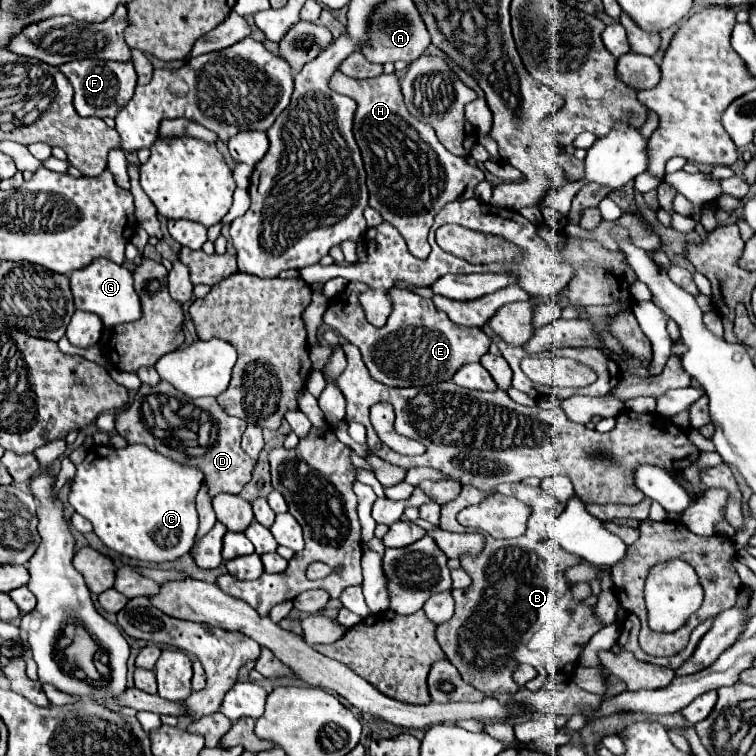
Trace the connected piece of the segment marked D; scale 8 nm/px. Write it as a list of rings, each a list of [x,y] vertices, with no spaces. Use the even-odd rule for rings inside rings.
[[[160,381],[156,387],[142,385],[134,397],[134,403],[116,415],[116,431],[128,443],[142,443],[178,463],[198,467],[204,473],[204,483],[208,483],[210,497],[218,493],[238,495],[250,481],[256,461],[250,459],[240,447],[244,429],[244,419],[226,415],[214,397],[186,397],[168,381]],[[204,425],[210,427],[210,433],[202,437]]]

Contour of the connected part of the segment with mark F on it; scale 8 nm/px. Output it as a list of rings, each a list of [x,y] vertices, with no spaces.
[[[76,59],[58,67],[74,87],[74,107],[82,117],[116,117],[134,95],[136,71],[132,63],[102,61],[102,59]]]

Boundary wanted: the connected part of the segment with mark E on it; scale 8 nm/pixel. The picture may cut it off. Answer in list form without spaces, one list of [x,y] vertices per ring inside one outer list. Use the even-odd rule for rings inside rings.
[[[348,283],[340,295],[330,299],[324,323],[362,351],[362,359],[370,369],[370,375],[384,385],[422,387],[450,381],[462,365],[480,361],[492,343],[484,329],[456,327],[456,323],[438,311],[430,299],[406,289],[390,291],[392,315],[388,315],[384,327],[372,327],[372,323],[364,319],[364,311],[358,301],[362,291],[360,283]]]

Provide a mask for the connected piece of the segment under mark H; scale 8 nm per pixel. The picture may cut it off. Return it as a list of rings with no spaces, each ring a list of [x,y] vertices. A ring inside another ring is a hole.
[[[336,71],[330,79],[330,89],[348,95],[358,103],[354,137],[368,173],[368,205],[400,231],[414,257],[426,259],[430,255],[428,231],[436,213],[448,201],[460,199],[466,189],[476,187],[484,179],[484,173],[478,167],[468,165],[464,157],[446,151],[432,127],[408,113],[396,73],[372,79],[352,79],[342,71]]]

